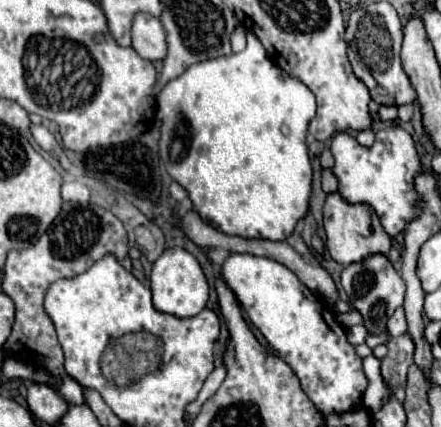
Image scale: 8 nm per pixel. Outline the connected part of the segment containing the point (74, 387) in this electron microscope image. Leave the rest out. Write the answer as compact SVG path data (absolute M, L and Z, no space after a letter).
M68 377L67 379L59 379L60 382L59 390L57 392L65 397L65 401L73 403L73 405L83 405L85 399L83 399L83 389L77 381Z

